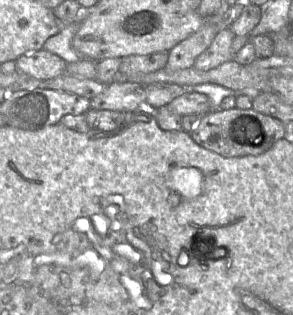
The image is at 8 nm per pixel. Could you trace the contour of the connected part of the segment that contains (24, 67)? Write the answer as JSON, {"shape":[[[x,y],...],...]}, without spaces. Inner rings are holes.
{"shape":[[[40,49],[21,55],[16,66],[18,71],[32,78],[49,80],[64,75],[67,63],[58,55]]]}

